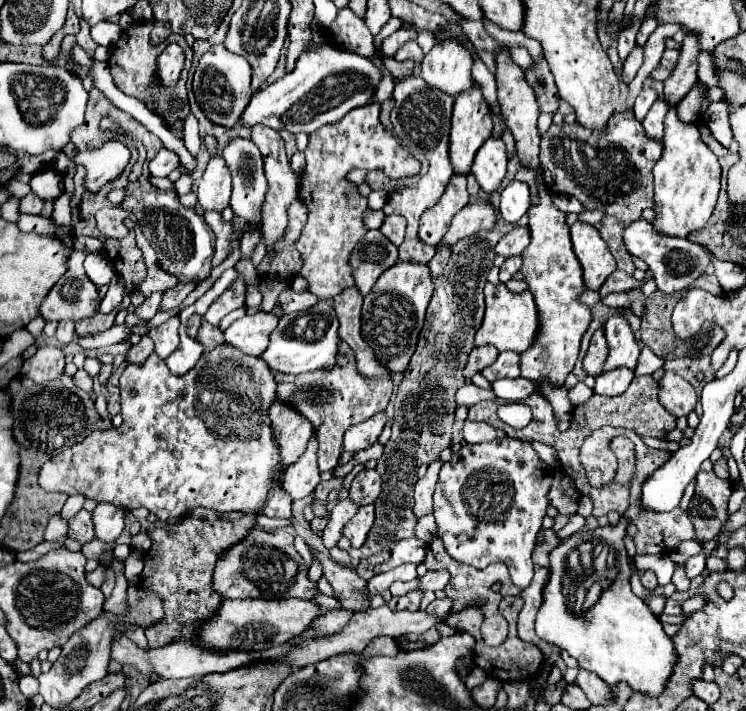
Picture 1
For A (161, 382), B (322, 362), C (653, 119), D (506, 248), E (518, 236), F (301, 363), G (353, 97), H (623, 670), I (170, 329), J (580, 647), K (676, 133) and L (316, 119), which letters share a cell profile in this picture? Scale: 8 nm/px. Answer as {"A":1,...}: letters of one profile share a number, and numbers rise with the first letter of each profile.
{"A":1,"B":2,"C":3,"D":4,"E":4,"F":2,"G":5,"H":6,"I":7,"J":6,"K":8,"L":5}

